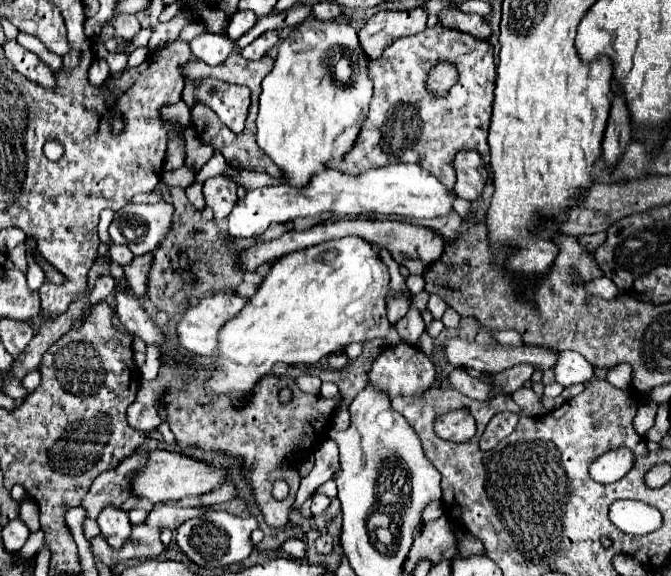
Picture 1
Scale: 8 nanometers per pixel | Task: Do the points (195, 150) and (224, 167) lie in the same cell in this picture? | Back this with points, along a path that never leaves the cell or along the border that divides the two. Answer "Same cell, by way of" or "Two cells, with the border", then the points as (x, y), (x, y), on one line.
Two cells, with the border (196, 173), (199, 172), (210, 161), (210, 158), (212, 158), (215, 151)

